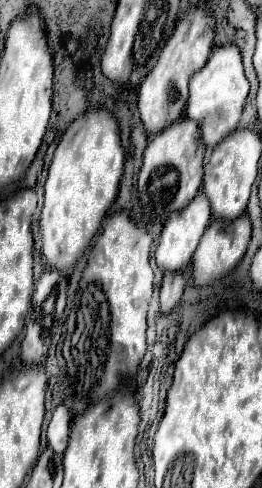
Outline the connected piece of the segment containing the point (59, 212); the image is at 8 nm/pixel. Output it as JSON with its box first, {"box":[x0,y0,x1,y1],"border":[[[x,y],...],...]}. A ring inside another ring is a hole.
{"box":[41,109,125,275],"border":[[[93,109],[77,117],[61,137],[45,181],[45,203],[41,211],[43,255],[47,265],[69,275],[77,259],[97,235],[101,221],[117,197],[123,175],[125,153],[119,125],[111,111]]]}

